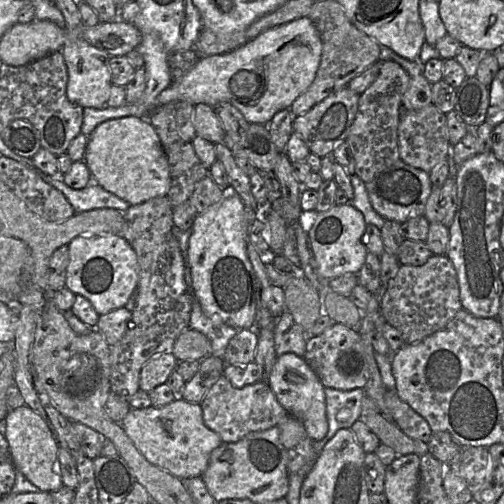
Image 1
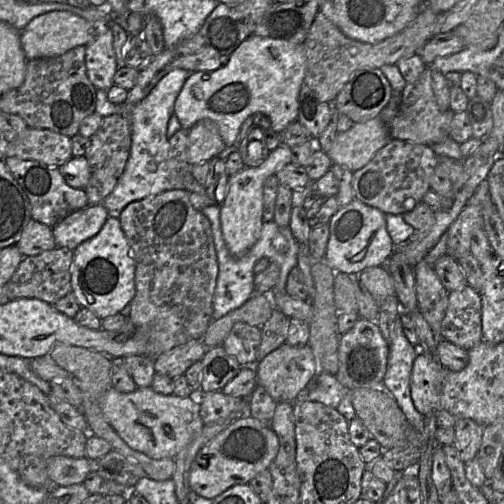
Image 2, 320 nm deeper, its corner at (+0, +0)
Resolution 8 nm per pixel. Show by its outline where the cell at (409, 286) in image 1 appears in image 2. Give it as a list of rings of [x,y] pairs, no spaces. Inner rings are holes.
[[[467,285],[449,292],[448,306],[441,322],[440,336],[466,350],[483,341],[482,305],[478,290]]]

